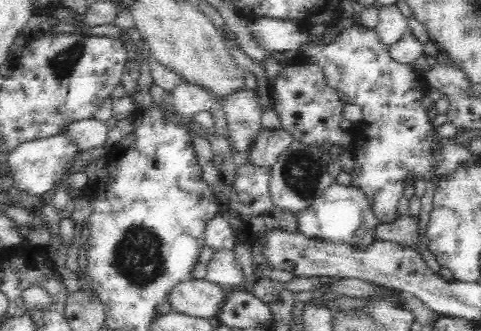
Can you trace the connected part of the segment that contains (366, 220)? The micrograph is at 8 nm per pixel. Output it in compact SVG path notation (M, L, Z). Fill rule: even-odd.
M334 184L316 197L314 203L297 215L298 231L307 238L317 238L336 244L349 244L364 250L375 241L375 230L381 225L375 216L373 202L367 199L361 189L345 185Z

